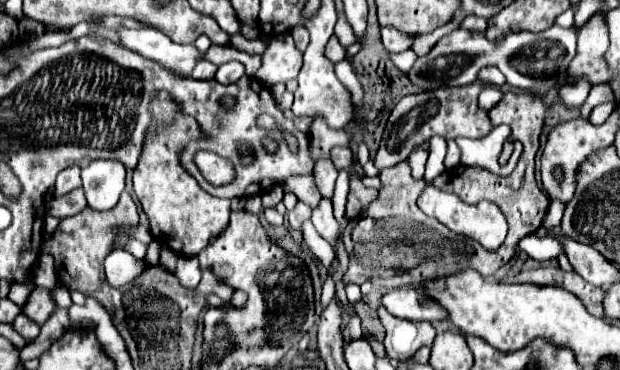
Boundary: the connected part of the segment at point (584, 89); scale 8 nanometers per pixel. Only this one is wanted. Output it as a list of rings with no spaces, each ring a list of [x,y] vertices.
[[[574,80],[574,82],[566,82],[560,86],[560,98],[568,104],[568,106],[582,106],[584,100],[588,98],[588,92],[594,84],[588,84],[588,80]]]

